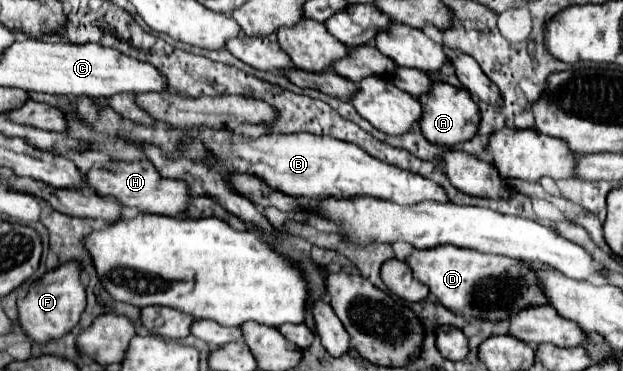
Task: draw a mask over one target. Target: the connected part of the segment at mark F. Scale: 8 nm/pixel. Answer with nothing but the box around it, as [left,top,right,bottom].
[17,264,85,342]

